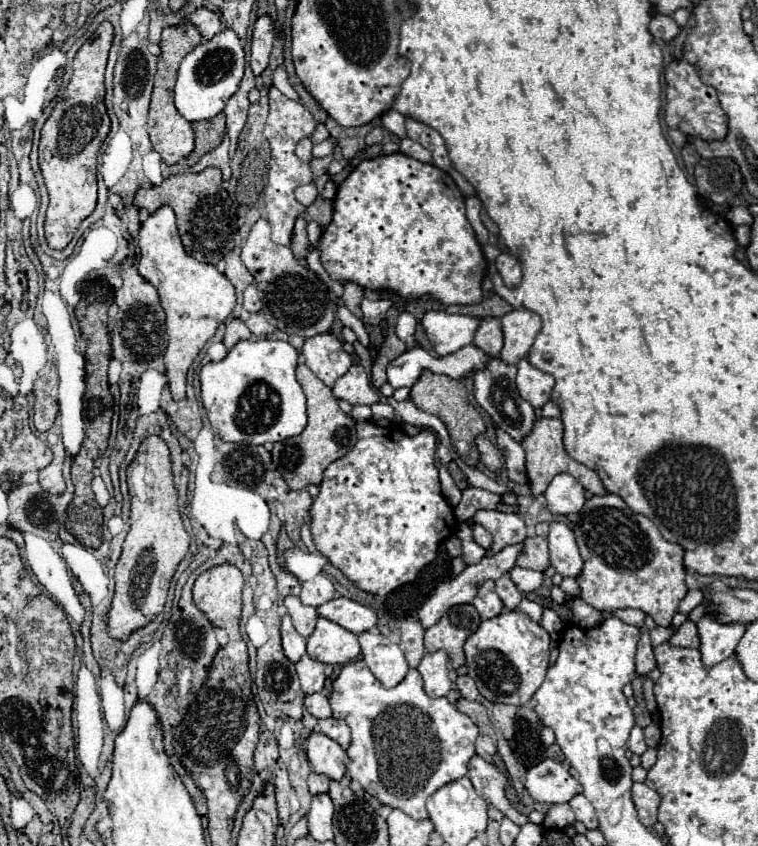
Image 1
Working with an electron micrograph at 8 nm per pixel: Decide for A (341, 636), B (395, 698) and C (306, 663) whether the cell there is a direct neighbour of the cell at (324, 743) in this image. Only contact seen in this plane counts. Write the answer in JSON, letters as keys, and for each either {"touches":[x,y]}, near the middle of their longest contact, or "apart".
{"A":"apart","B":{"touches":[345,761]},"C":"apart"}

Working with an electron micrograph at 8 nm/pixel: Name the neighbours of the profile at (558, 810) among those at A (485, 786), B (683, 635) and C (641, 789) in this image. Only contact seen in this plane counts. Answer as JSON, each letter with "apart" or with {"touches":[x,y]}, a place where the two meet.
{"A":"apart","B":"apart","C":"apart"}

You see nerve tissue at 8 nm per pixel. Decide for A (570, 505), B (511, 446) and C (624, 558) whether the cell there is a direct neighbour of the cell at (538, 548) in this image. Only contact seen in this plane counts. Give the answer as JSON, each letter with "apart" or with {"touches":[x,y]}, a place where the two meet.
{"A":"apart","B":"apart","C":"apart"}

